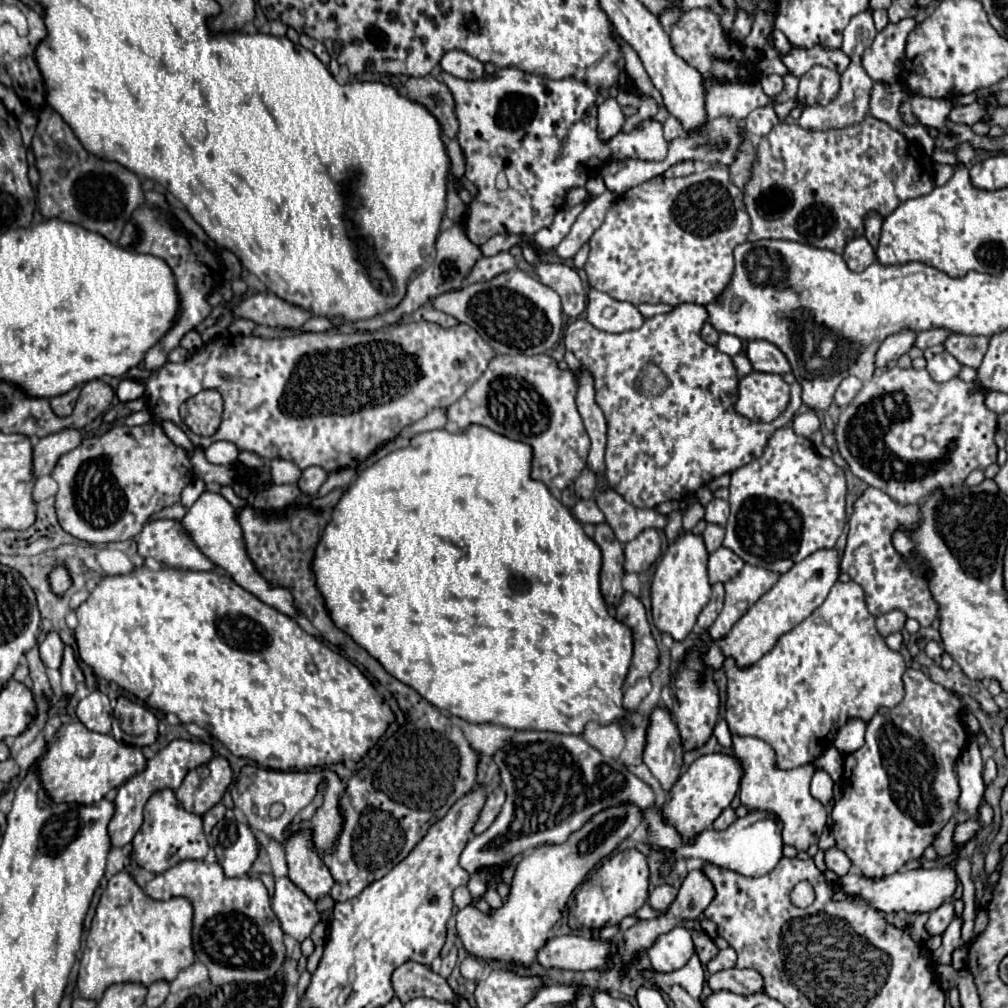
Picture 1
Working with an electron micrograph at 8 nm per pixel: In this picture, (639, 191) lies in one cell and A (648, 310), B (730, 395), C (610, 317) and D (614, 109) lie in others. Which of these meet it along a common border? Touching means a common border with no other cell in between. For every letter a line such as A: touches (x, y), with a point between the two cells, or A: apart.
A: touches (654, 303)
B: touches (691, 302)
C: touches (614, 297)
D: apart

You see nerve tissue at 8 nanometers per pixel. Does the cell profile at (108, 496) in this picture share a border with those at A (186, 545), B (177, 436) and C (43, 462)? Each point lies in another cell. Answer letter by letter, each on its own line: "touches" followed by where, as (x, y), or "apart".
A: touches (140, 530)
B: touches (173, 441)
C: touches (67, 453)

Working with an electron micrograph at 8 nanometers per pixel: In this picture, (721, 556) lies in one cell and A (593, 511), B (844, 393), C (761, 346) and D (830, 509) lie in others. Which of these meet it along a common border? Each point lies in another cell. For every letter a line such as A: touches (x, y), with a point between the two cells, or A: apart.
A: apart
B: apart
C: apart
D: touches (734, 553)

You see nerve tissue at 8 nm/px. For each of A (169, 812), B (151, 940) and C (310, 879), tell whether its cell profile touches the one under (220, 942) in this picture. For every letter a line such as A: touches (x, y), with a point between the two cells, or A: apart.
A: touches (178, 862)
B: touches (192, 914)
C: apart

